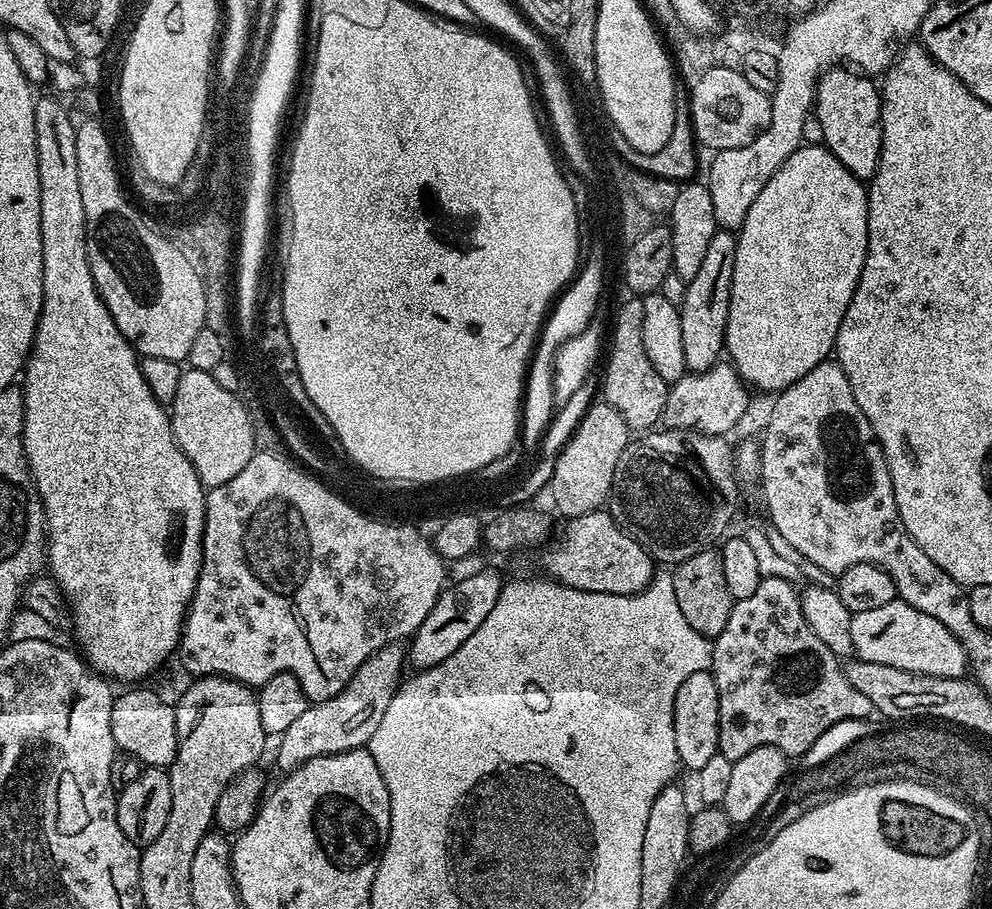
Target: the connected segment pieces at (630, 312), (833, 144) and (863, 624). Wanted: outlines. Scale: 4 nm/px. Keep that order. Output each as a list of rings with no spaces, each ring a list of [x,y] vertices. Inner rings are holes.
[[[628,299],[632,300],[617,310],[616,321],[612,324],[612,349],[606,352],[608,365],[604,368],[604,380],[602,376],[602,400],[622,414],[629,430],[652,430],[661,423],[670,386],[658,375],[658,370],[650,366],[646,346],[642,346],[643,299]]]
[[[833,66],[816,82],[814,115],[822,126],[823,143],[861,182],[871,181],[880,157],[880,90],[872,80],[851,67]]]
[[[899,598],[886,602],[886,606],[874,610],[853,612],[850,618],[850,642],[857,660],[878,662],[878,666],[894,666],[914,674],[960,678],[969,671],[970,661],[964,647],[930,614],[914,610]]]

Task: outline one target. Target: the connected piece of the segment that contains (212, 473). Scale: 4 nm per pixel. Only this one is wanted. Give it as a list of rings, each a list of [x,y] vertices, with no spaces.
[[[188,368],[181,371],[178,394],[170,406],[172,433],[180,449],[190,458],[205,489],[230,482],[256,451],[251,418],[243,401],[230,390],[222,390],[211,372]]]

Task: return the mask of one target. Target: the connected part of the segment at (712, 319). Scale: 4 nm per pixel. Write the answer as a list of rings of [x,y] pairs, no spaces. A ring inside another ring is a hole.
[[[718,230],[714,238],[710,238],[710,247],[706,249],[706,259],[694,274],[692,280],[686,283],[684,301],[680,303],[682,318],[682,350],[686,353],[688,372],[705,372],[721,359],[724,352],[724,335],[726,334],[726,318],[730,314],[730,286],[734,278],[734,254],[736,253],[736,236],[728,230]]]

